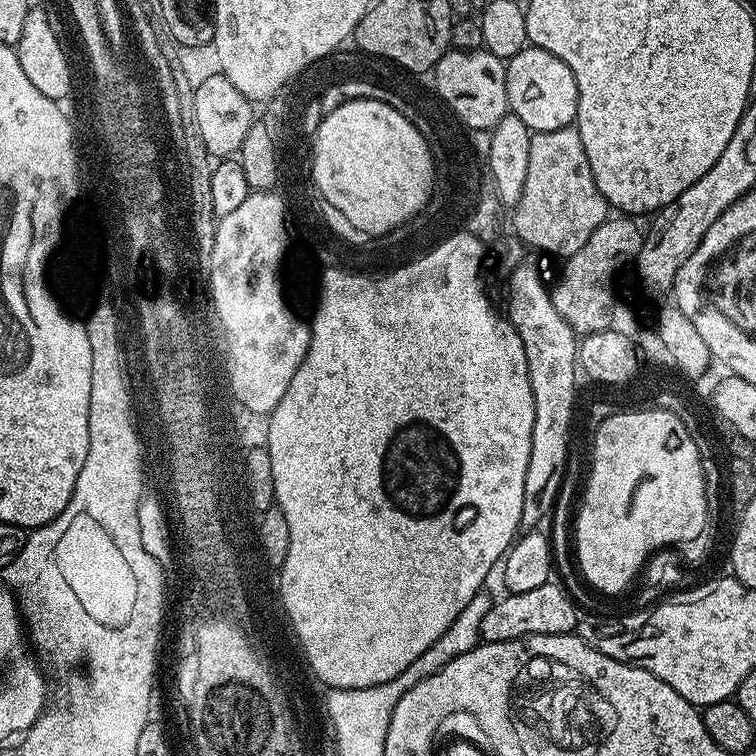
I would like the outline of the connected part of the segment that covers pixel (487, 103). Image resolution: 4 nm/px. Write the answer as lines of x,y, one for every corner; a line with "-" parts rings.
450,50
436,64
433,71
435,93
453,110
459,122
469,131
491,131
502,117
509,113
506,94
505,63
483,50
462,52

